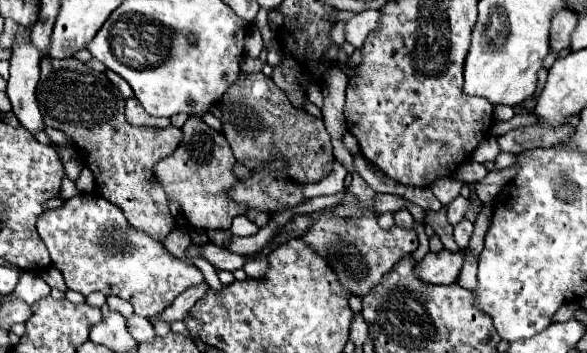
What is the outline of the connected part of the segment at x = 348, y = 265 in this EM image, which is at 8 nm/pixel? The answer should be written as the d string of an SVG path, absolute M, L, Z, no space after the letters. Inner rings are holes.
M353 174L353 182L347 190L349 190L349 194L353 194L353 198L363 208L363 216L341 218L341 216L325 212L313 220L311 228L301 238L307 246L315 248L317 254L327 258L327 262L333 268L333 272L337 274L341 286L351 290L355 296L363 298L381 282L381 278L389 270L395 268L395 264L401 258L411 256L417 250L417 234L411 230L405 232L399 226L393 226L389 230L383 230L379 226L377 214L371 210L371 200L375 196L375 190L359 174Z

